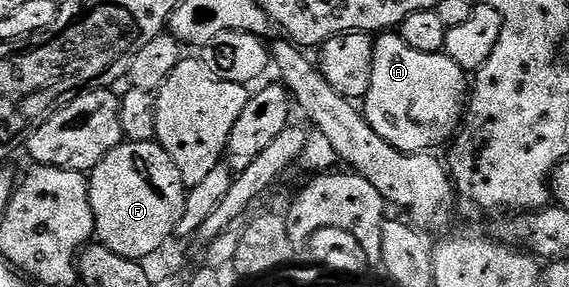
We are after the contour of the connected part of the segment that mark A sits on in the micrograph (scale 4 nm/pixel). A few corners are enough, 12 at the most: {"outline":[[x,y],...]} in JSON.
{"outline":[[379,33],[366,122],[405,153],[461,126],[468,81],[445,52]]}

